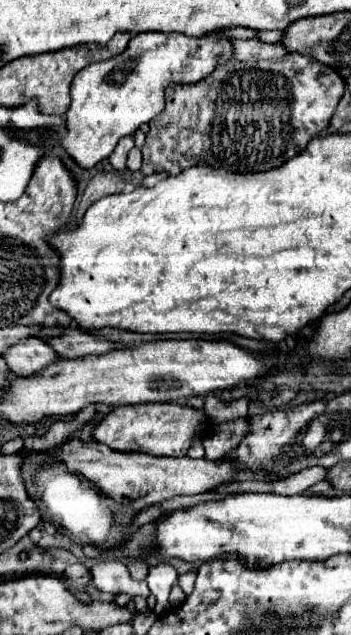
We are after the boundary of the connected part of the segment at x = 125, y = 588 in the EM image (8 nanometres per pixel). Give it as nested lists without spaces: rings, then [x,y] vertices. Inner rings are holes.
[[[115,560],[99,561],[91,570],[92,585],[99,591],[128,596],[150,596],[146,582],[136,582],[130,578],[127,567]],[[118,568],[118,570],[116,570]]]

